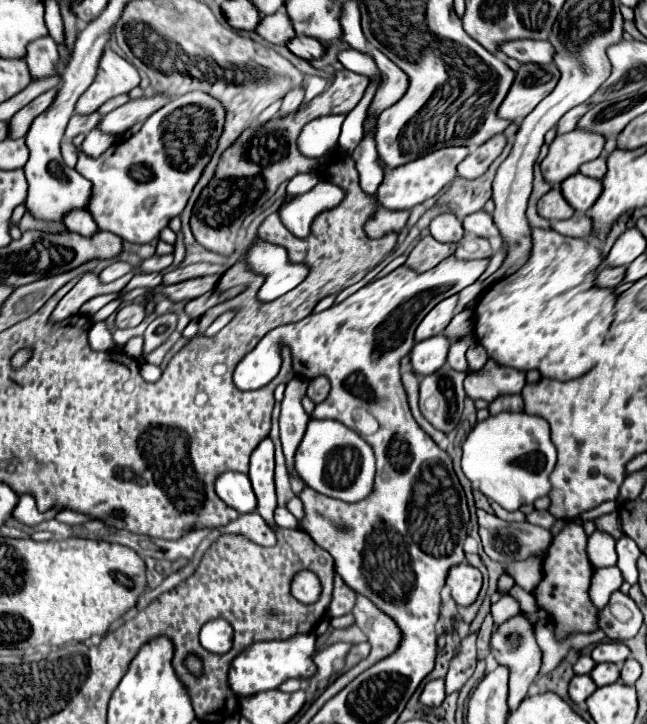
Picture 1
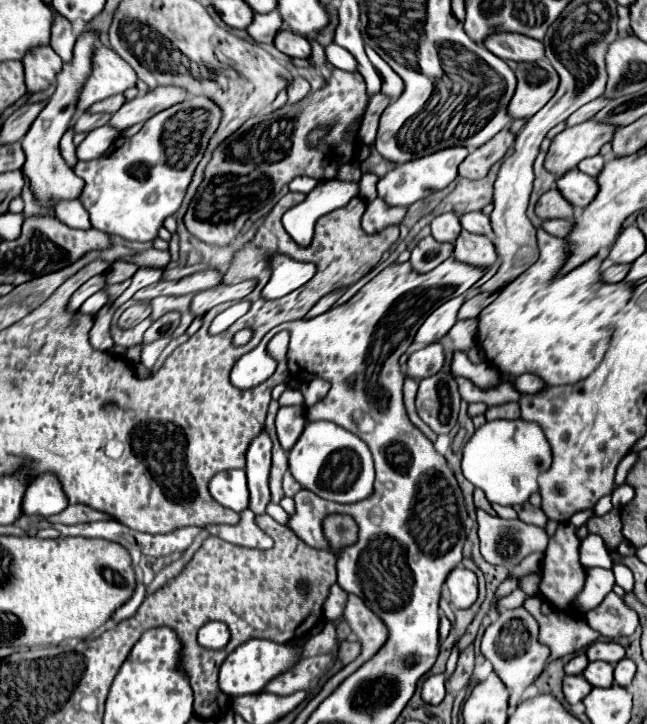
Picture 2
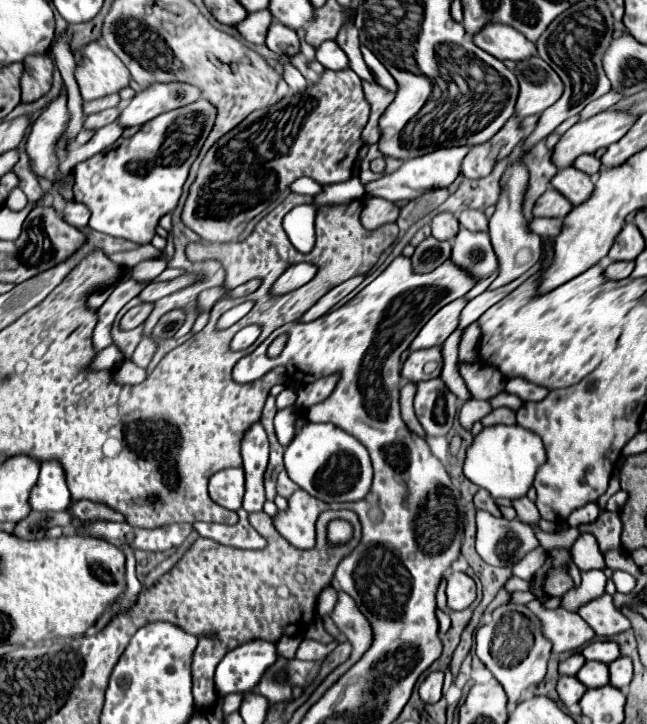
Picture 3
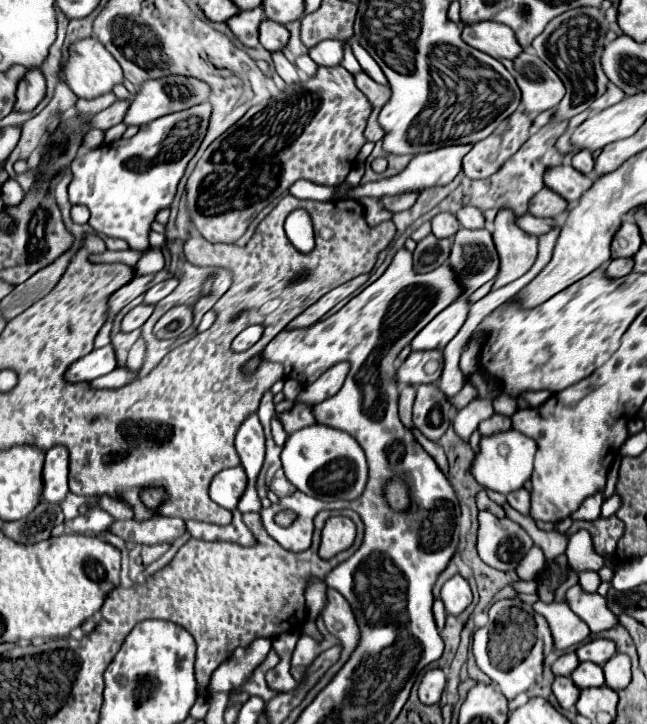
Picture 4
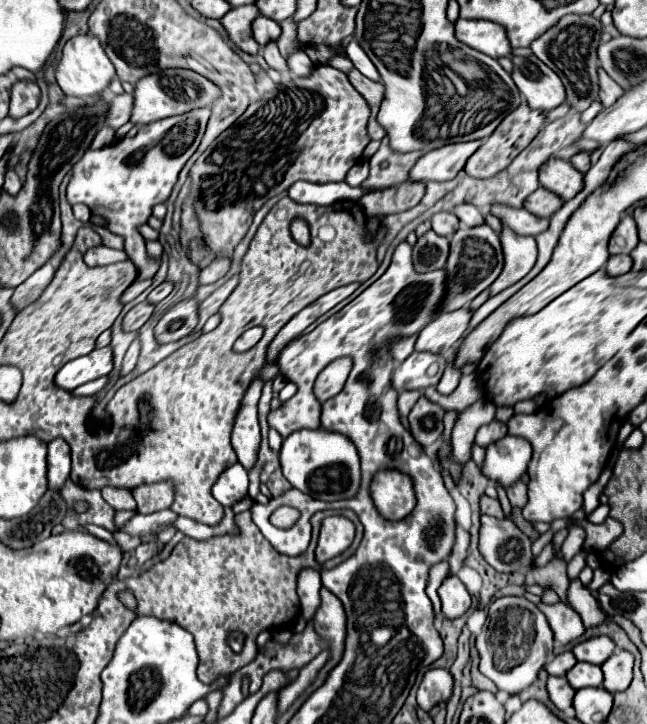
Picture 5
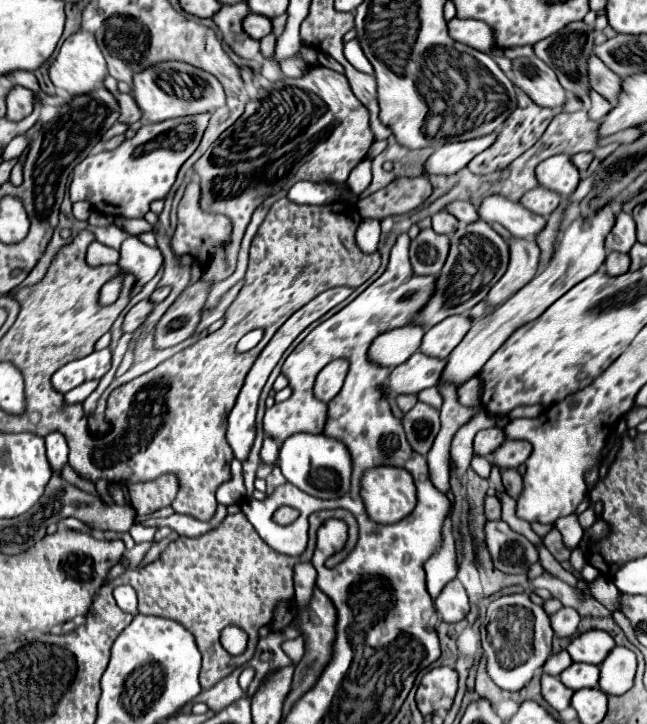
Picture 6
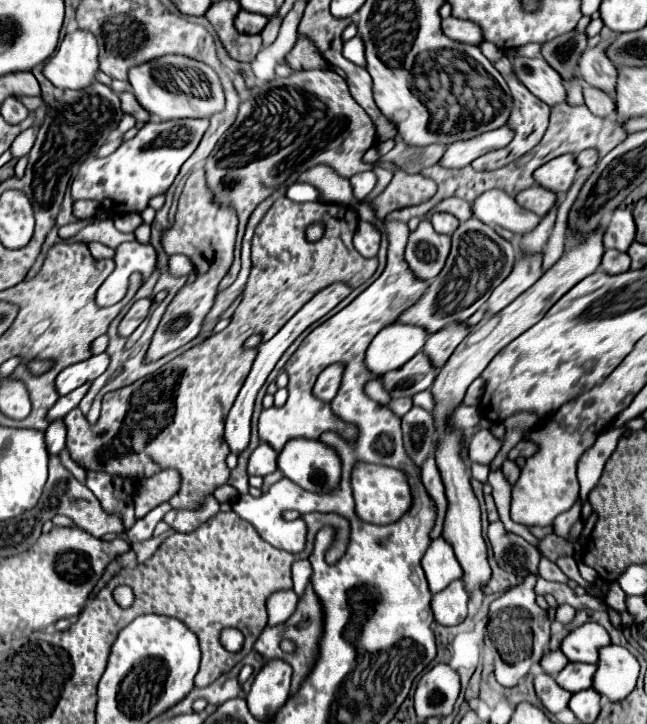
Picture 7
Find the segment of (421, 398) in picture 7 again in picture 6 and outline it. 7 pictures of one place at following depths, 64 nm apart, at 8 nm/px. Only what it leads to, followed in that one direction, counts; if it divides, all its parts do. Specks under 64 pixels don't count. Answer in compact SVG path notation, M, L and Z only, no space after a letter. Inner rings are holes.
M436 386L428 388L424 392L418 392L418 400L424 402L424 404L428 404L428 406L432 406L432 408L436 408L436 410L442 406L442 396L440 396L440 392L438 392Z

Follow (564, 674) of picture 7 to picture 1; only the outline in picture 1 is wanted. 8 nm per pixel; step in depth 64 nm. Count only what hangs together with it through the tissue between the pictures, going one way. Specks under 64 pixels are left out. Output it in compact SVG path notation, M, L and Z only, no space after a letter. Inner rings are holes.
M596 664L590 672L590 678L596 686L608 686L614 684L620 678L620 666L616 664Z

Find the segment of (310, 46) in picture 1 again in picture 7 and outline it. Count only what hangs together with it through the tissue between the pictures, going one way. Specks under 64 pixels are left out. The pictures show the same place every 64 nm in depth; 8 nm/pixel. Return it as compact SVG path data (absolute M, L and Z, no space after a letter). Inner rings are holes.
M240 10L234 18L234 26L238 32L244 32L244 34L258 34L262 32L264 24L268 22L266 16L260 16L260 14L252 14L252 12L246 12L246 10Z

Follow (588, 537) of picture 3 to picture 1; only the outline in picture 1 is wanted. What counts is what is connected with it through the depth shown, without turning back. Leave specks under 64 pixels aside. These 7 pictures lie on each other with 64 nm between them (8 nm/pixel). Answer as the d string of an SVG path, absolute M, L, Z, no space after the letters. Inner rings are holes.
M594 532L588 538L586 554L588 554L588 560L590 560L592 568L614 566L616 560L618 560L618 556L616 556L616 542L606 532Z

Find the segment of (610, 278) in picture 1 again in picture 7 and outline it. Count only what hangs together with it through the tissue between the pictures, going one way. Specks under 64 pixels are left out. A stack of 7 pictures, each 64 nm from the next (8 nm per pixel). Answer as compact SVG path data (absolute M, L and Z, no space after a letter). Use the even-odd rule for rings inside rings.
M604 250L600 268L606 274L622 274L624 270L630 270L630 256L626 252L618 252L618 250Z

